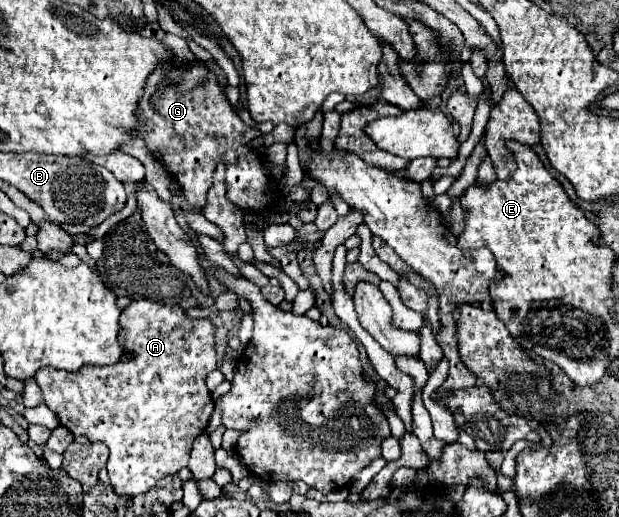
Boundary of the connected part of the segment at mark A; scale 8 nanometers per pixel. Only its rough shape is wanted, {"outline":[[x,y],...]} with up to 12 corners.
{"outline":[[121,313],[129,355],[39,369],[45,405],[109,447],[119,497],[187,467],[215,409],[215,325]]}

